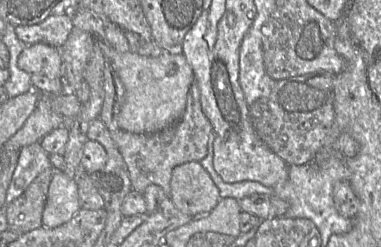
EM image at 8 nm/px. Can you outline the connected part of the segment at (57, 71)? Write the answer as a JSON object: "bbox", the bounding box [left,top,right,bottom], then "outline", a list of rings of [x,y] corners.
{"bbox":[18,43,63,79],"outline":[[[45,43],[28,45],[19,55],[18,67],[28,74],[43,74],[63,79],[63,60],[60,49]]]}

